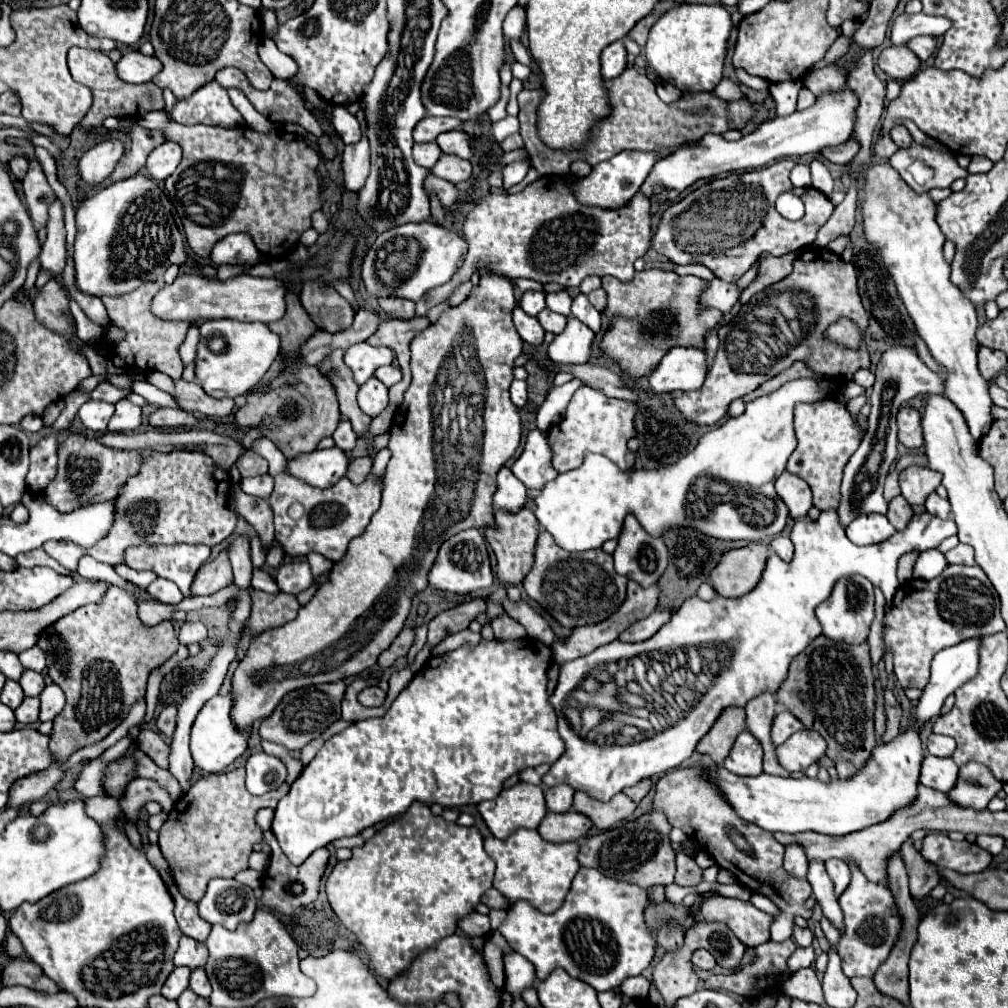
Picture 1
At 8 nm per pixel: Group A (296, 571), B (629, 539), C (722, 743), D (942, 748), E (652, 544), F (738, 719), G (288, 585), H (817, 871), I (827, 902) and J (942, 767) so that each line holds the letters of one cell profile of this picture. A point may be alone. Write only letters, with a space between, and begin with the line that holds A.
A G
B E
C F
D
H I
J

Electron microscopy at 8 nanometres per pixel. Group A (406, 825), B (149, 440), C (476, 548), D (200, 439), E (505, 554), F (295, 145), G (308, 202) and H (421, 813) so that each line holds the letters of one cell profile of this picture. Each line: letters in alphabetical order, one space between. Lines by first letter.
A H
B D
C
E
F G

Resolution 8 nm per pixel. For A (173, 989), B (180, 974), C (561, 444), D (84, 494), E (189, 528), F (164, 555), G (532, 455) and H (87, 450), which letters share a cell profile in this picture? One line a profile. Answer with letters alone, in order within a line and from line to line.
A B
C
D H
E
F
G

